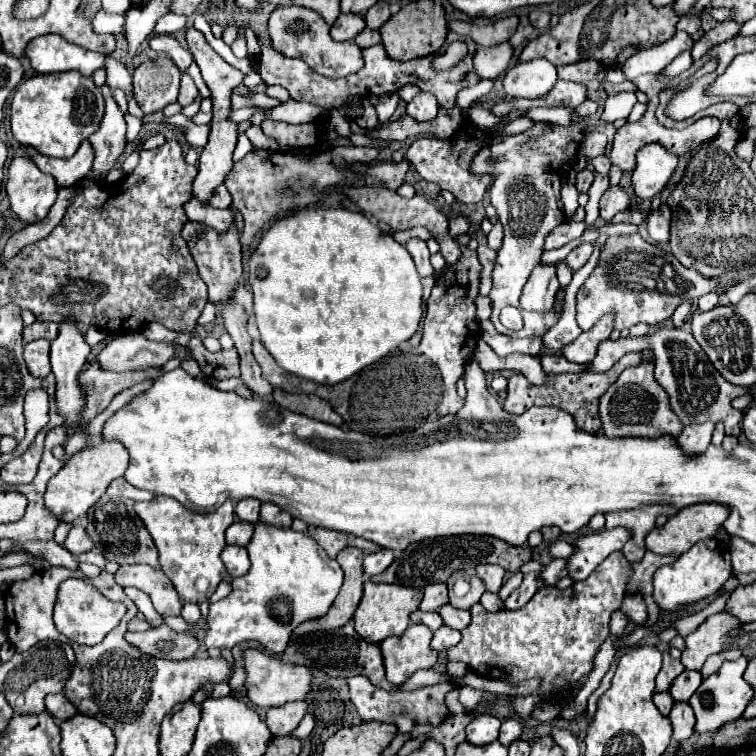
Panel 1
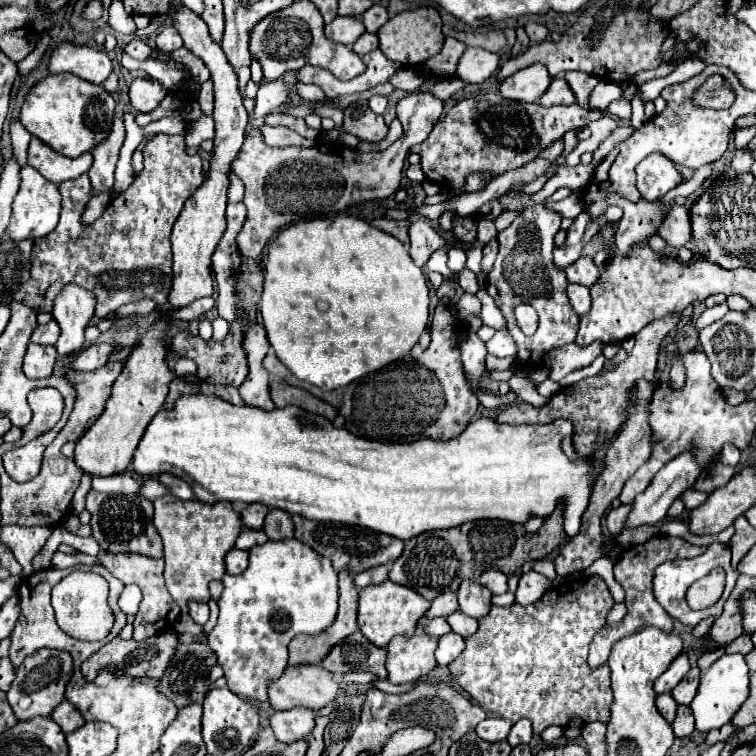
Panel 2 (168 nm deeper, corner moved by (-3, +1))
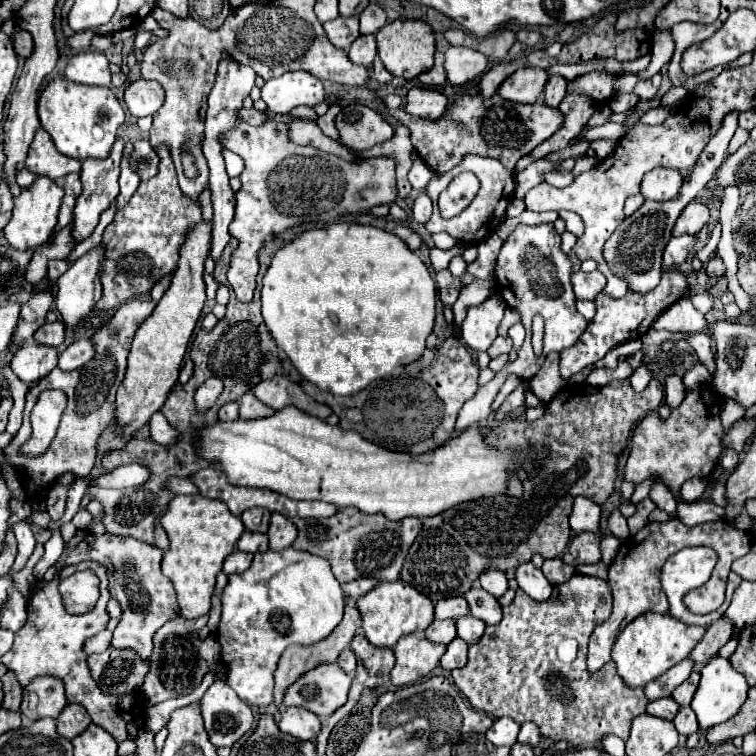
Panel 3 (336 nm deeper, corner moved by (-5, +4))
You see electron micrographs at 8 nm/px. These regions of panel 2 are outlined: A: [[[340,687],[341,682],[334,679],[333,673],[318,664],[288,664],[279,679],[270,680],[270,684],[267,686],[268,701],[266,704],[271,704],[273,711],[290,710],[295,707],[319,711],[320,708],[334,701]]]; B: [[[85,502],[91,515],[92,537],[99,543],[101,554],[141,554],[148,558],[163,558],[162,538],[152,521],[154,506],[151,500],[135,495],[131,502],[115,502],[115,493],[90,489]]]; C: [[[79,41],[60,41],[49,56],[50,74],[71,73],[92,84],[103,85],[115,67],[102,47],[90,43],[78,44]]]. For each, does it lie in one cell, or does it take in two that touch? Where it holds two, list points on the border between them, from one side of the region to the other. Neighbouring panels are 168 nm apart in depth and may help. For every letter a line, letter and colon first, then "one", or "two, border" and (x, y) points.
A: one
B: one
C: one

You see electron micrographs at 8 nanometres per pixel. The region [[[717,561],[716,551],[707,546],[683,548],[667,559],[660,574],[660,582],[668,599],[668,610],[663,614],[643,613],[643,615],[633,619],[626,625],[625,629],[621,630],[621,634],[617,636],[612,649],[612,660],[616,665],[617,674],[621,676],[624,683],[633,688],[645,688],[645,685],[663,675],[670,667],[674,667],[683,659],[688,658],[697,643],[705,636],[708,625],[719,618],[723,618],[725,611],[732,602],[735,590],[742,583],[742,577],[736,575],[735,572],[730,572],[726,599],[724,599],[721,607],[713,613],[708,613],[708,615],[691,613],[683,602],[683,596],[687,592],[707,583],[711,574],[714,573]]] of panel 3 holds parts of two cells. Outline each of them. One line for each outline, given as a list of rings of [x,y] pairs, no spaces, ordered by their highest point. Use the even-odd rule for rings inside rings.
[[[707,546],[683,548],[678,553],[671,555],[671,557],[667,559],[667,562],[665,565],[663,565],[660,574],[660,582],[663,592],[665,592],[668,599],[667,611],[671,616],[683,623],[686,623],[687,625],[692,626],[709,625],[717,621],[719,618],[723,618],[725,611],[732,602],[732,597],[735,590],[737,590],[739,585],[742,583],[742,577],[736,575],[735,572],[730,572],[728,586],[726,588],[726,599],[724,599],[721,607],[716,609],[716,611],[713,611],[713,613],[708,613],[708,615],[697,615],[695,613],[691,613],[683,602],[683,596],[687,592],[691,591],[692,589],[696,589],[696,587],[701,587],[701,585],[704,585],[704,583],[707,583],[708,579],[711,578],[711,574],[714,573],[714,567],[716,567],[717,561],[718,555],[716,551]]]
[[[668,611],[663,614],[647,612],[639,615],[639,617],[628,623],[625,629],[621,630],[621,634],[617,636],[616,643],[612,649],[612,660],[616,665],[617,674],[621,676],[624,683],[631,687],[645,688],[645,685],[648,685],[656,677],[663,675],[670,667],[674,667],[674,665],[677,665],[683,659],[688,658],[691,651],[697,646],[697,643],[705,636],[707,628],[708,625],[687,625],[675,619]]]

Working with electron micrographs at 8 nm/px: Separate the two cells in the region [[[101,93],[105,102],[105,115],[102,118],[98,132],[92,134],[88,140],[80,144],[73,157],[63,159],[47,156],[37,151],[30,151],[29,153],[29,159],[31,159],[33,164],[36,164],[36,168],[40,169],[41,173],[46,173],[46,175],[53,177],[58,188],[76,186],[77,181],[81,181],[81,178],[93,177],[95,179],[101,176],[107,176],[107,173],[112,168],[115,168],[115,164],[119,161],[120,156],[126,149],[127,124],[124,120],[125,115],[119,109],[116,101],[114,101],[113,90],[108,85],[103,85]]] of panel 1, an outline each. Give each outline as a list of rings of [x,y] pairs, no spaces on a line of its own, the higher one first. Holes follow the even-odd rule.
[[[104,84],[101,93],[105,102],[105,115],[98,132],[88,138],[95,153],[90,174],[93,179],[107,176],[127,146],[125,115],[114,101],[113,90]]]
[[[88,140],[80,144],[73,157],[69,159],[54,158],[37,151],[30,151],[29,159],[36,164],[41,173],[53,177],[58,188],[77,185],[81,178],[90,177],[95,153]]]

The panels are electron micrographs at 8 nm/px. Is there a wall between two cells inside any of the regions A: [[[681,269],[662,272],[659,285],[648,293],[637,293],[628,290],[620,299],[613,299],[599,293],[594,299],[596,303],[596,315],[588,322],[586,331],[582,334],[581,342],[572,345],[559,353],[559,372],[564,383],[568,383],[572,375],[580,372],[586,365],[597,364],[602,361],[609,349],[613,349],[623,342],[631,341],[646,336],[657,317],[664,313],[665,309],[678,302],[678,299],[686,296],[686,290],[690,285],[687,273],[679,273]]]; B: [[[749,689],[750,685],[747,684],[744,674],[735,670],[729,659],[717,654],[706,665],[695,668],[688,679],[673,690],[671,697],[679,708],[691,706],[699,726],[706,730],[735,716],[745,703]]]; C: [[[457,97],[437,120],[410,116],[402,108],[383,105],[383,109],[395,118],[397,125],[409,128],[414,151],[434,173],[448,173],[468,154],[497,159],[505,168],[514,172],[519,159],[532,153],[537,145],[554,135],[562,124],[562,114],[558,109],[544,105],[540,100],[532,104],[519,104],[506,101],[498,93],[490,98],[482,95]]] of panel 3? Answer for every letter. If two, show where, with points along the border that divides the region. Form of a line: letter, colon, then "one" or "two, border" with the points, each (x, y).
A: one
B: two, border (699, 669), (699, 680), (690, 705)
C: one

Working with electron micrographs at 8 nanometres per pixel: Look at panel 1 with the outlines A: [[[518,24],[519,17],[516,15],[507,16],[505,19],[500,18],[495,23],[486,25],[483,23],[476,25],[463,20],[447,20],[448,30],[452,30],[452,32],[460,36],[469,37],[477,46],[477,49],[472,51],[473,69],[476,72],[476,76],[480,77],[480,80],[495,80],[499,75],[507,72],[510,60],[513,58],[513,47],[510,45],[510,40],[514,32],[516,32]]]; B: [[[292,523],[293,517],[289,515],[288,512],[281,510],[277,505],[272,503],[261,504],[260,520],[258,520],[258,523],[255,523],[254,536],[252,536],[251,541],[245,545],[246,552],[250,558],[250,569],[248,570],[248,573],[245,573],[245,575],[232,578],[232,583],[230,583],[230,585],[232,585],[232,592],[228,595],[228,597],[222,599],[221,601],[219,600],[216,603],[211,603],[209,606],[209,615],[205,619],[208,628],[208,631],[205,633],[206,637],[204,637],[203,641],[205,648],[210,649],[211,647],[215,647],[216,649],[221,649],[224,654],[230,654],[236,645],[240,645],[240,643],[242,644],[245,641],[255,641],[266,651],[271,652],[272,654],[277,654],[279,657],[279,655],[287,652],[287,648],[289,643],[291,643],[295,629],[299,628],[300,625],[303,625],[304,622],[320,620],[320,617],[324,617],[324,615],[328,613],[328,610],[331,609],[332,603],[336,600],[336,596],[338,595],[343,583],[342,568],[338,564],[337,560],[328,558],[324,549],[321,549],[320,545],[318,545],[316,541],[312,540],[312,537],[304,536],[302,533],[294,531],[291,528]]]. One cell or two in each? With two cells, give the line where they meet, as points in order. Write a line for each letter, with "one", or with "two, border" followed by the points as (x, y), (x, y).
A: two, border (509, 42), (506, 41), (491, 46), (477, 46)
B: two, border (259, 520), (276, 527), (290, 528)

